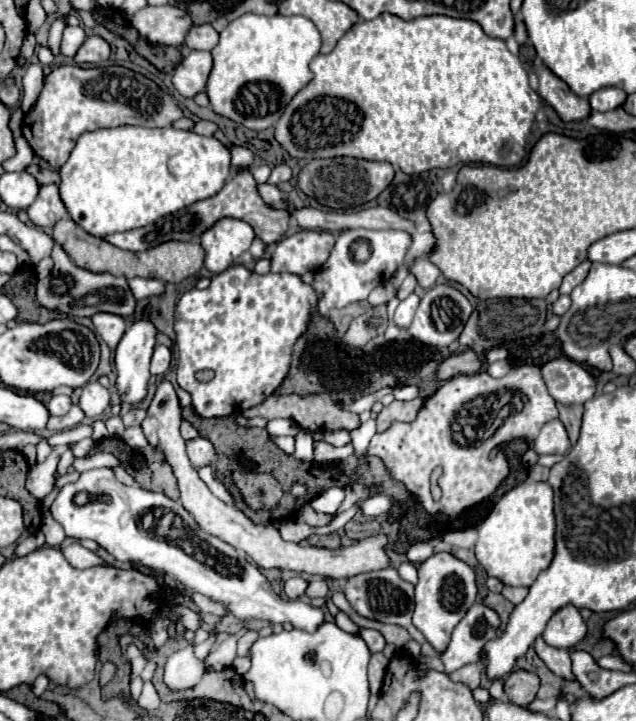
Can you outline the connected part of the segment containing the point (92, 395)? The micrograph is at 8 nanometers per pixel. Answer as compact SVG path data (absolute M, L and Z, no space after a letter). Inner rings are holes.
M97 380L85 384L85 388L81 390L81 400L79 400L79 406L81 410L85 412L85 416L101 416L105 412L105 408L109 406L109 400L111 400L111 394L105 386L101 386Z

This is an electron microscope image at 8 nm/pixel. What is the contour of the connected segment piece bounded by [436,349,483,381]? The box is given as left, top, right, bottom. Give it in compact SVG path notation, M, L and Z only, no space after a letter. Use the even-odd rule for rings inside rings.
M465 350L446 358L441 362L436 376L441 381L446 381L455 376L455 374L475 374L483 368L481 358L473 350ZM471 360L471 366L469 366Z

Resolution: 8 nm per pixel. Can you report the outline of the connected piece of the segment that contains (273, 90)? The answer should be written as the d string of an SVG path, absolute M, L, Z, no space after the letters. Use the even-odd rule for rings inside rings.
M239 16L221 32L219 44L211 52L213 72L207 82L211 108L257 132L275 126L291 98L313 78L309 62L319 48L319 30L305 16Z

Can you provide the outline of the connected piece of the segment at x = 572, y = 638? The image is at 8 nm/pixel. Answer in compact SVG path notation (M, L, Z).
M569 604L553 614L553 620L549 620L543 632L543 640L555 648L573 648L585 638L585 634L587 624L583 622L579 610Z

